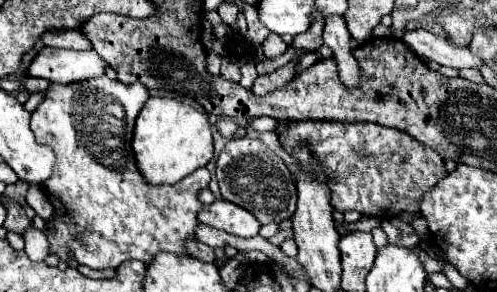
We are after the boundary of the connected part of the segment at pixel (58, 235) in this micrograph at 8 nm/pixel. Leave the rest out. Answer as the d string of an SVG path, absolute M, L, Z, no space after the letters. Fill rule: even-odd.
M101 75L101 77L91 77L91 79L83 79L83 81L75 81L75 83L69 83L69 85L57 85L53 83L47 91L45 91L45 97L43 101L37 105L37 109L31 113L31 131L35 133L35 139L37 143L41 145L49 145L55 153L55 171L53 175L41 183L45 185L45 193L53 205L53 215L51 219L47 221L47 229L45 229L45 235L49 239L49 253L57 255L61 261L71 261L75 259L79 265L85 265L85 267L91 267L91 269L107 269L107 267L119 267L123 261L129 261L129 259L137 259L141 263L149 263L151 257L155 257L155 253L159 251L169 251L169 253L183 253L185 255L185 239L191 239L193 237L193 229L195 225L199 225L199 221L195 219L195 213L203 207L197 199L197 191L201 187L207 187L209 185L209 171L203 167L203 169L197 169L195 173L187 175L185 179L181 179L179 183L175 185L149 185L143 181L141 173L137 173L137 165L135 165L135 157L133 157L133 149L131 149L131 137L133 137L133 127L135 127L135 117L139 115L139 111L143 109L145 101L149 99L149 91L139 85L139 83L131 83L131 85L125 85L117 79L109 79L107 75Z

